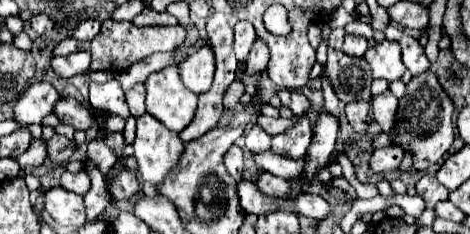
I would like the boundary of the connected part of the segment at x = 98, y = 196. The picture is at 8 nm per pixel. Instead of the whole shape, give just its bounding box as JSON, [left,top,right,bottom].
[84,169,112,217]

